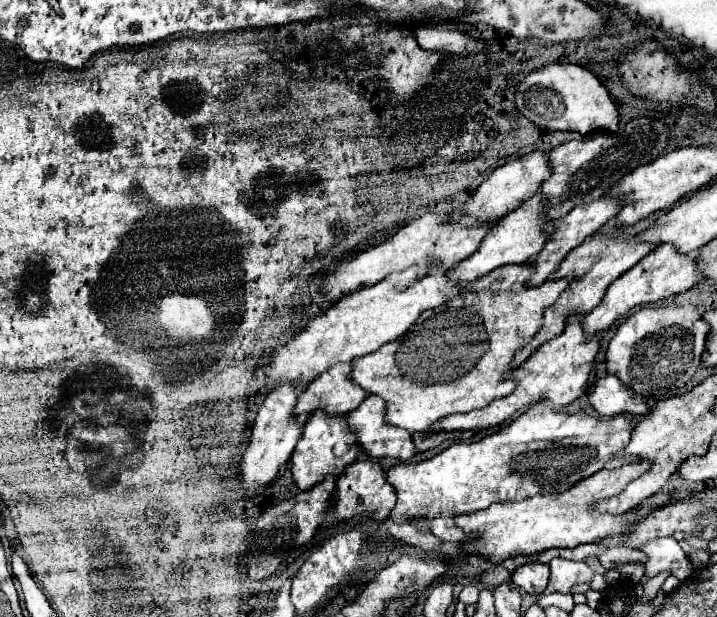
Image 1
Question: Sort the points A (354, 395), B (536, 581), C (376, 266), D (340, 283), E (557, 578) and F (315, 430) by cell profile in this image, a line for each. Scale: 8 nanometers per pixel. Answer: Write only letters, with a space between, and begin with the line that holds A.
A
B
C D
E
F

